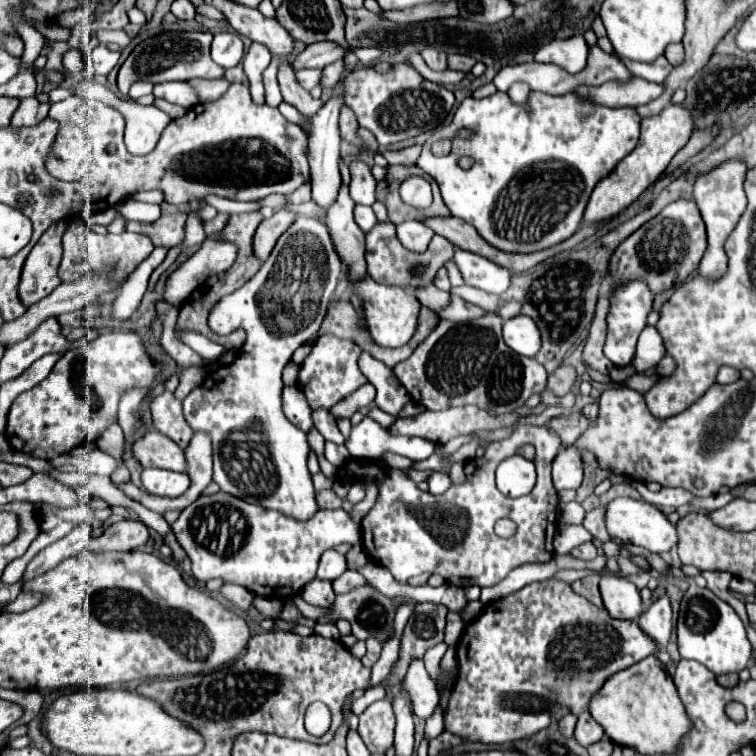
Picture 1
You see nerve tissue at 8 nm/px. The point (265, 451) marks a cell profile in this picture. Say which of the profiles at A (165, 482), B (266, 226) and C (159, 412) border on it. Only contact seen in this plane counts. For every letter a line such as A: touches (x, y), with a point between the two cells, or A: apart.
A: apart
B: touches (280, 237)
C: touches (185, 418)

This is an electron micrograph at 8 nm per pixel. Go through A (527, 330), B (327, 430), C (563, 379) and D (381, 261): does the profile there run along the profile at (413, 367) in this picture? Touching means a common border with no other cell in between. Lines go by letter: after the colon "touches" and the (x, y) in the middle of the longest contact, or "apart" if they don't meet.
A: touches (510, 347)
B: apart
C: touches (546, 381)
D: apart

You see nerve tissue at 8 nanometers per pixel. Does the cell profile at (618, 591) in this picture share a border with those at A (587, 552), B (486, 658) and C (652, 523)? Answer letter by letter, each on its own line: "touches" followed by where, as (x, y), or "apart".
A: apart
B: touches (617, 618)
C: apart

